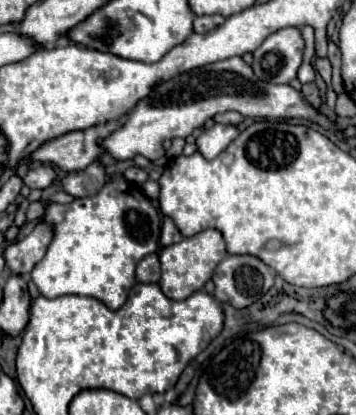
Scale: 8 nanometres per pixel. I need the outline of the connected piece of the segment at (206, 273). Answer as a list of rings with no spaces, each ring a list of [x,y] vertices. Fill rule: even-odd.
[[[202,230],[200,234],[192,238],[184,238],[178,244],[172,244],[170,248],[162,248],[160,254],[160,288],[170,300],[186,300],[190,294],[200,292],[204,284],[212,278],[214,268],[228,256],[224,238],[218,230]]]

